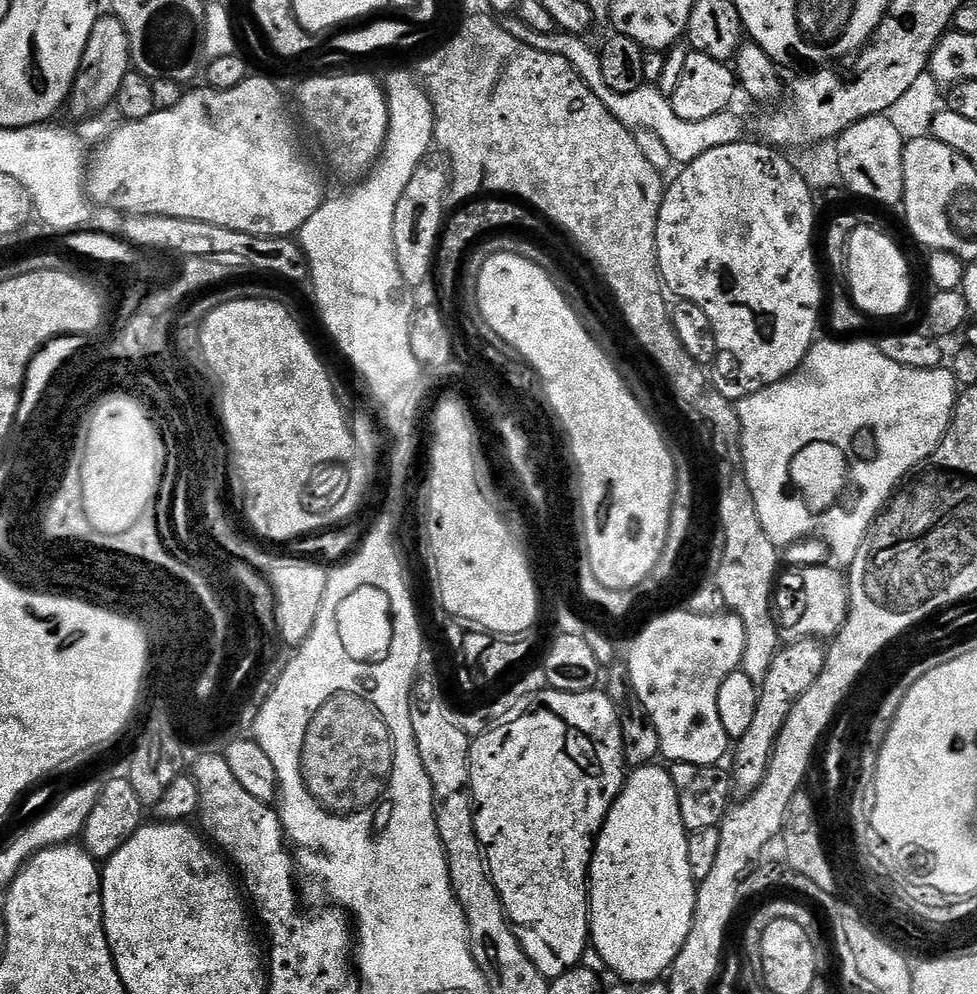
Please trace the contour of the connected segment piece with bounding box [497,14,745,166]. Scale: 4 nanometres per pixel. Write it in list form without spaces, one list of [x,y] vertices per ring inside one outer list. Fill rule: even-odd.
[[[502,14],[497,17],[499,25],[506,30],[506,34],[513,35],[518,42],[531,46],[534,50],[542,50],[543,53],[558,54],[574,66],[574,70],[590,86],[590,90],[603,102],[606,110],[614,114],[622,126],[633,130],[643,130],[650,134],[658,134],[659,140],[670,150],[673,161],[683,166],[694,162],[694,158],[702,158],[706,150],[718,150],[718,146],[730,146],[741,143],[745,139],[744,124],[735,116],[735,111],[719,112],[714,118],[705,118],[702,122],[686,122],[686,118],[678,118],[674,114],[674,106],[671,99],[661,94],[659,87],[655,84],[645,84],[630,94],[618,94],[606,86],[606,78],[602,78],[602,62],[599,51],[588,44],[588,40],[581,36],[571,35],[569,32],[544,32],[533,30],[522,22],[519,15]]]

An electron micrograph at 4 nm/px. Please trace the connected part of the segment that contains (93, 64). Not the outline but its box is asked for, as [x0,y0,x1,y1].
[70,14,132,118]

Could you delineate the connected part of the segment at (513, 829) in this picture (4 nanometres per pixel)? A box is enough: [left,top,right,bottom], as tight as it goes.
[468,688,626,978]

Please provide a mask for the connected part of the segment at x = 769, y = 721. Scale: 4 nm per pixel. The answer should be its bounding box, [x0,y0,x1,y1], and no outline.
[730,638,828,794]

